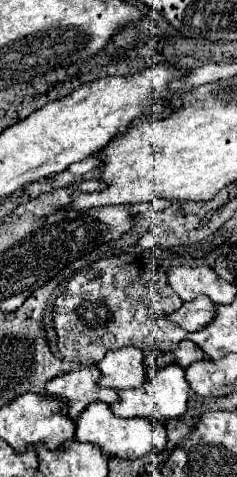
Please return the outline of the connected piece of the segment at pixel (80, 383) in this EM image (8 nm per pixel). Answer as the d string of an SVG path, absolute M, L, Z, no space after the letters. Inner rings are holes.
M96 366L80 368L76 372L66 372L50 380L46 384L46 392L60 398L68 406L68 416L76 420L92 402L106 402L110 406L118 402L118 392L100 386L98 380L100 370Z

